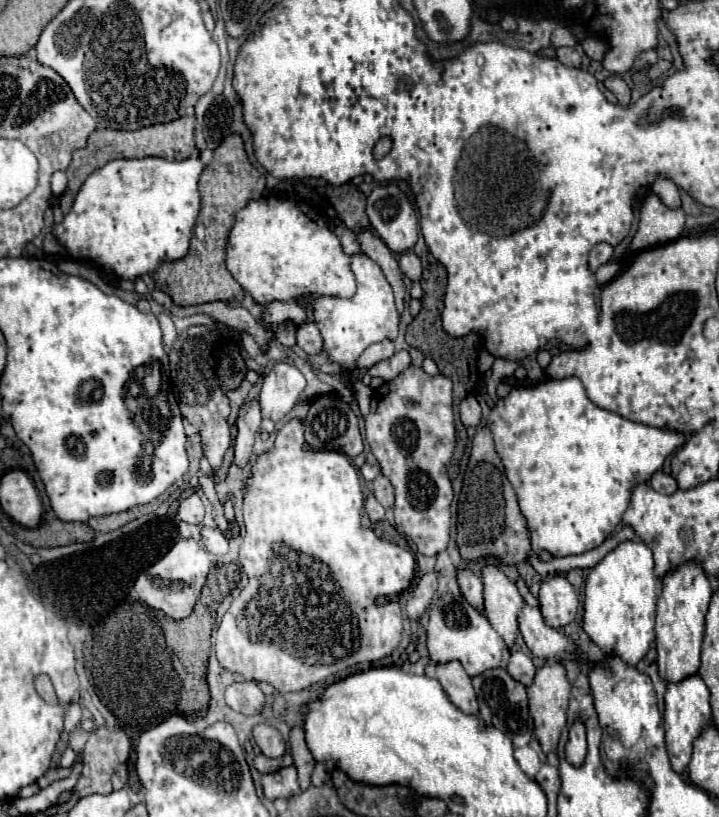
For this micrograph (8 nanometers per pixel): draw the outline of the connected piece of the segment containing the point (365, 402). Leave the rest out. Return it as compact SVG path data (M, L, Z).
M357 382L354 385L354 394L361 412L360 415L365 418L370 412L370 402L373 390L370 386L365 386L362 382Z

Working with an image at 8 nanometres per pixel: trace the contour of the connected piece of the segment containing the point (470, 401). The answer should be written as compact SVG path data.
M467 396L459 406L461 422L465 426L479 426L481 424L481 406L473 396Z

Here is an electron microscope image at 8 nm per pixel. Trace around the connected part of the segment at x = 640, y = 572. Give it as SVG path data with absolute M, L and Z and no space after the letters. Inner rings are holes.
M627 540L611 550L585 582L583 630L605 652L617 654L629 666L647 654L655 640L655 606L657 606L657 576L653 574L653 552L643 542Z

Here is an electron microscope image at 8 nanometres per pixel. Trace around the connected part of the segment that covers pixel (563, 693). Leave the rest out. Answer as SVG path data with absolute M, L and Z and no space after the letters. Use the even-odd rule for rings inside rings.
M547 662L543 668L537 670L537 676L533 684L527 688L529 694L529 712L533 716L533 732L541 744L541 750L545 754L557 750L557 742L561 736L561 730L567 722L567 702L569 702L571 684L565 676L565 666L561 662Z

